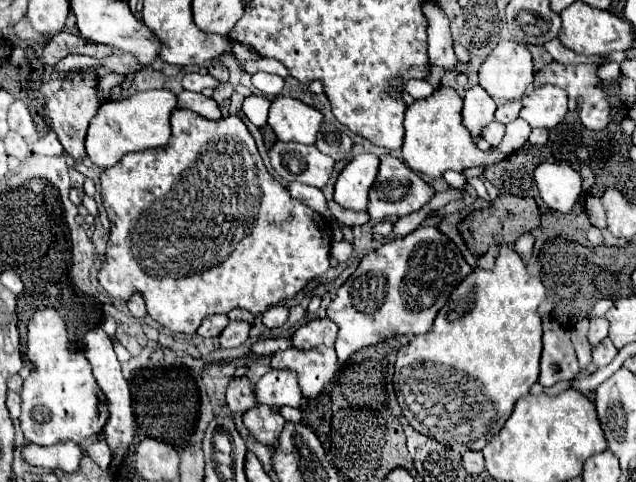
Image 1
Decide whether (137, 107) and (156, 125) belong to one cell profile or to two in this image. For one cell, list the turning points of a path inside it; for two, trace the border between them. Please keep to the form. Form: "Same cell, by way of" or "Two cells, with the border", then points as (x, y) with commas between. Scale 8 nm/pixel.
Same cell, by way of (144, 119)

